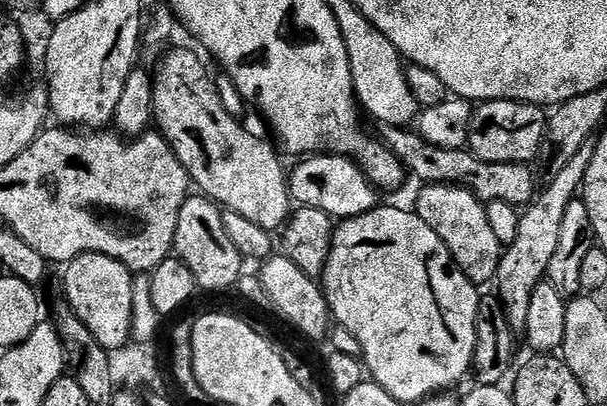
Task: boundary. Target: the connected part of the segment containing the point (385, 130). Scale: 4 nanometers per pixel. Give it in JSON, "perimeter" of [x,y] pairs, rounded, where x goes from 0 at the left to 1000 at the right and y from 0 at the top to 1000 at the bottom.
{"perimeter":[[[638,303],[626,305],[624,340],[636,362],[651,377],[654,394],[664,404],[669,424],[695,453],[751,451],[783,475],[786,490],[802,502],[812,495],[839,498],[853,515],[876,500],[888,470],[888,443],[876,409],[862,401],[804,401],[783,389],[778,372],[751,372],[750,367],[723,367],[700,350],[700,340],[685,320],[652,313]]]}

